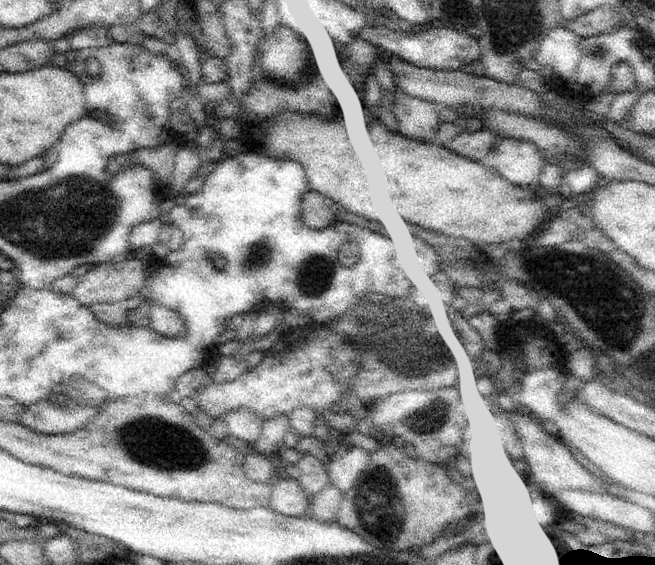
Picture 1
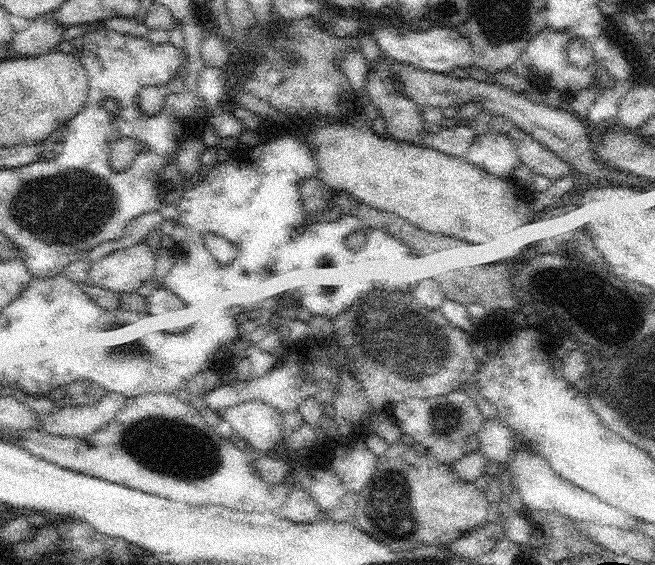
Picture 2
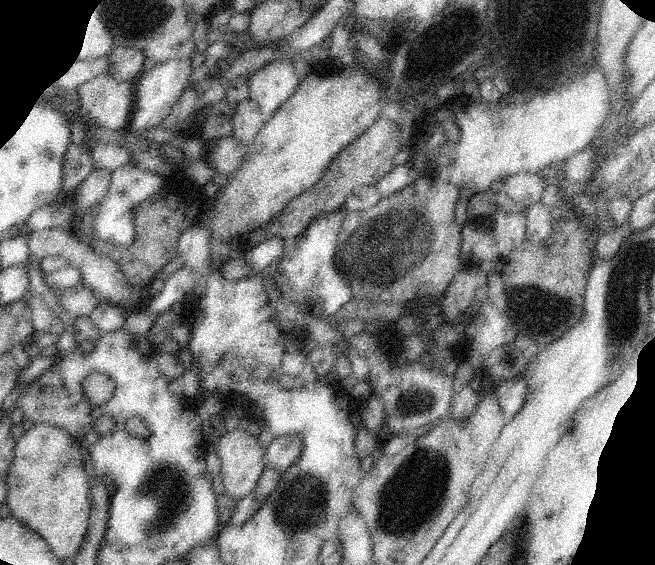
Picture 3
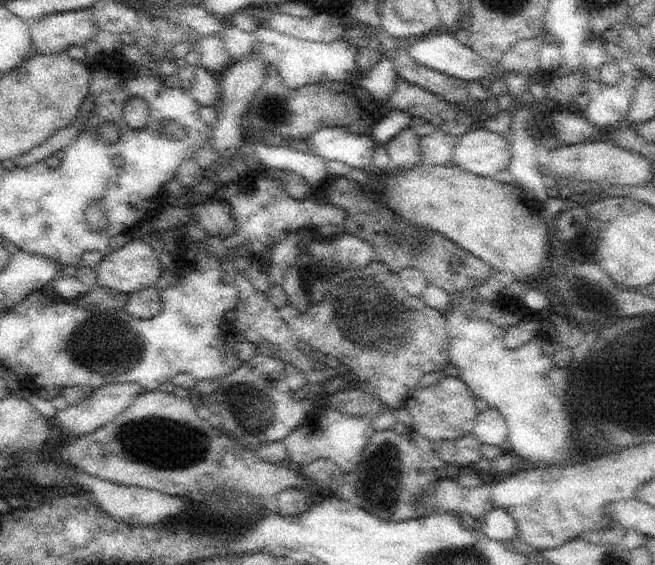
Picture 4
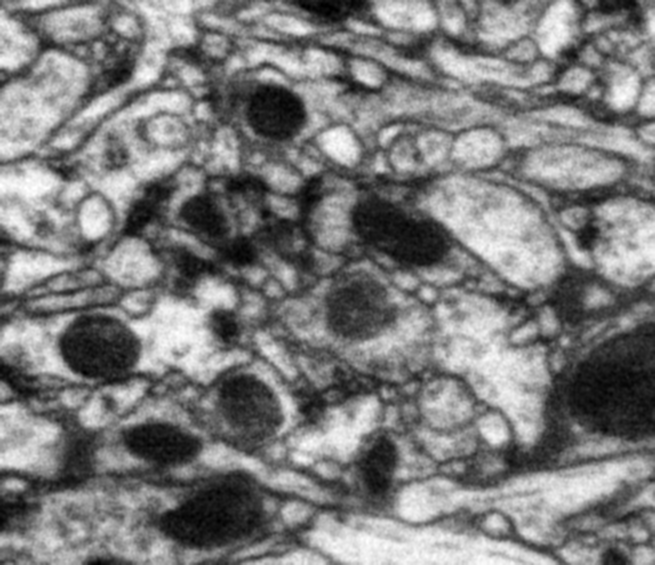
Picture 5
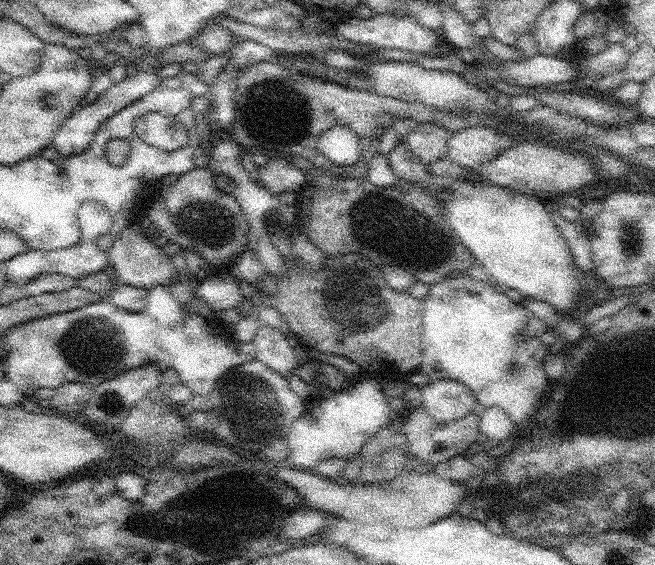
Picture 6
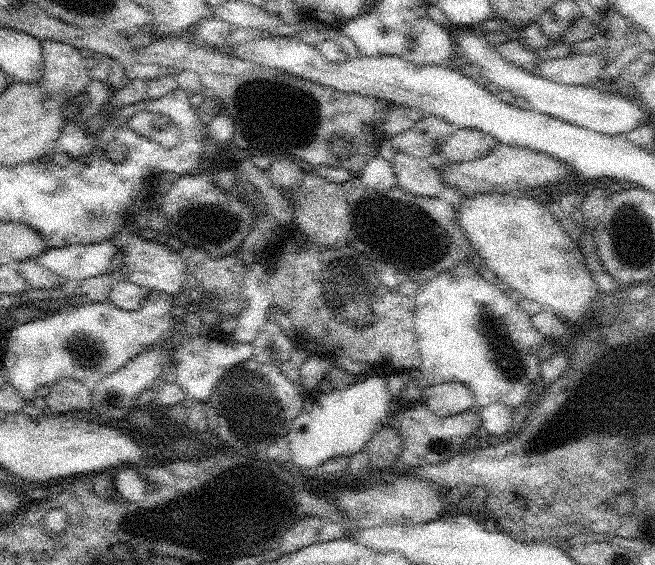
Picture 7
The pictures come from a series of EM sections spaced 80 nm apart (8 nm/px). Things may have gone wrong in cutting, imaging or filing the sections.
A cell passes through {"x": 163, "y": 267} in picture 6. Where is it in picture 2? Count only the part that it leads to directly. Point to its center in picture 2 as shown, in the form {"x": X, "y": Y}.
{"x": 123, "y": 272}

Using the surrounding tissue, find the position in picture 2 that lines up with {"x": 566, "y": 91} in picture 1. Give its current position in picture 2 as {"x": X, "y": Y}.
{"x": 549, "y": 92}

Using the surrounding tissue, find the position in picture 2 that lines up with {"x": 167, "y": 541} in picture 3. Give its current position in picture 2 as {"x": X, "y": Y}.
{"x": 25, "y": 225}

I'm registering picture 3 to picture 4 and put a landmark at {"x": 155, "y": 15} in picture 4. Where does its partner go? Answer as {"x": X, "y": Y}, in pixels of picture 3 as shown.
{"x": 14, "y": 338}

